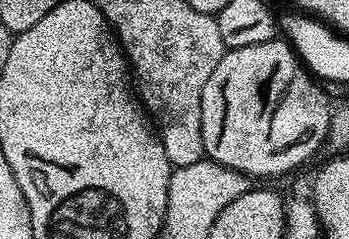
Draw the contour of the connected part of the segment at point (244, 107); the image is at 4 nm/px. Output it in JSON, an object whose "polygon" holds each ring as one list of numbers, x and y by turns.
{"polygon":[[286,40,227,50,220,64,216,64,208,84,204,84,204,96,200,96,200,128,206,158,222,164,224,168,246,174,252,180,278,178,281,174,292,173,324,146,330,132,332,105,317,84,294,47]]}

